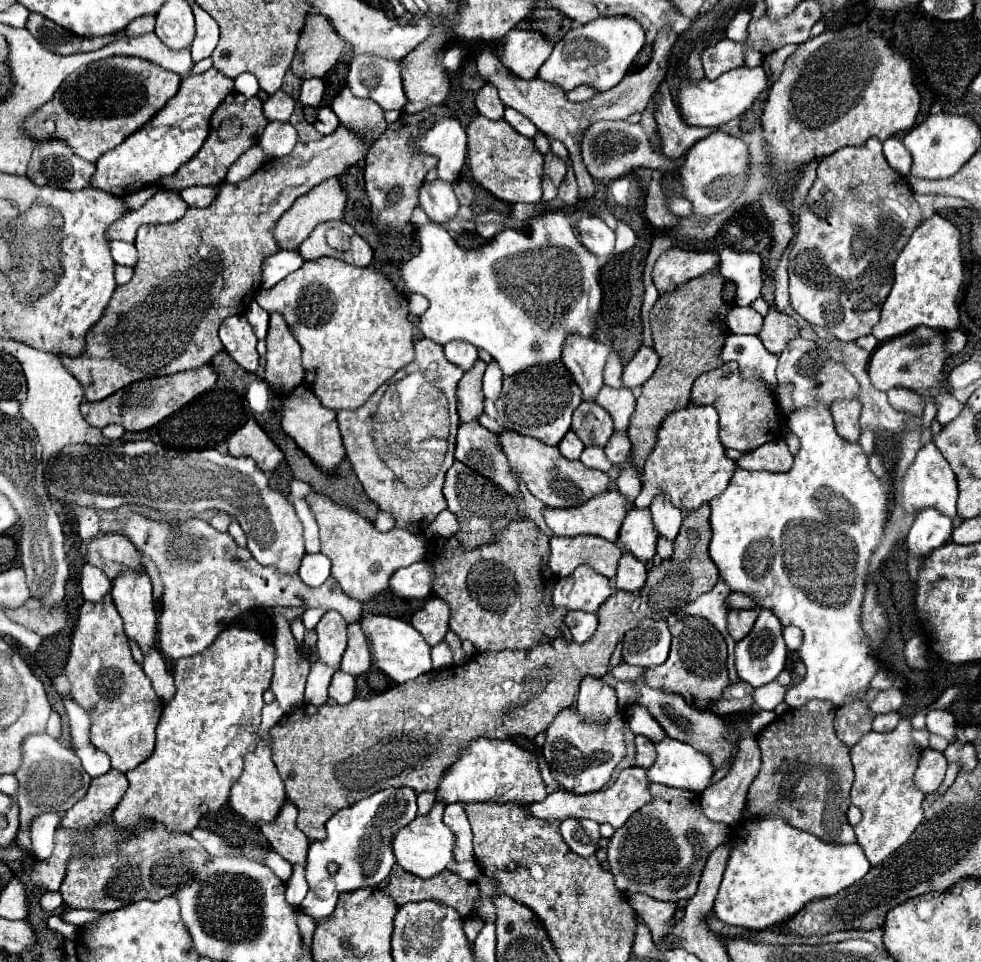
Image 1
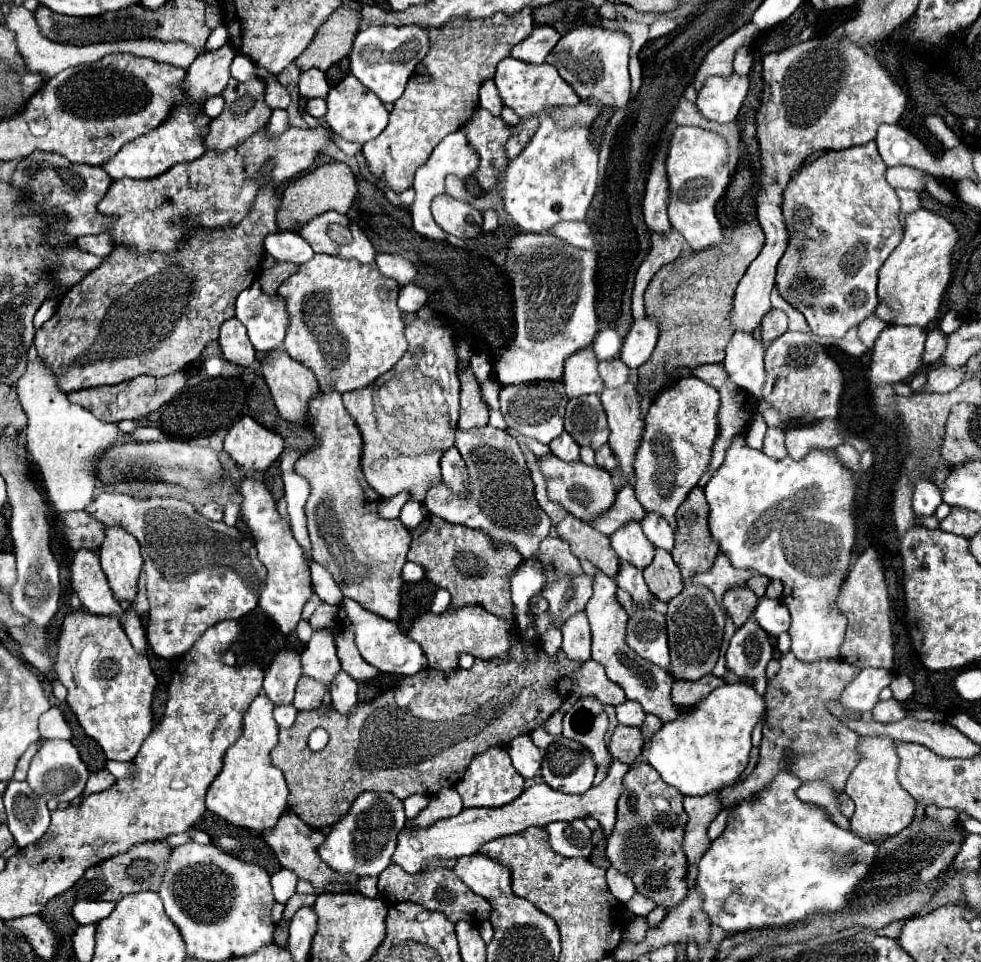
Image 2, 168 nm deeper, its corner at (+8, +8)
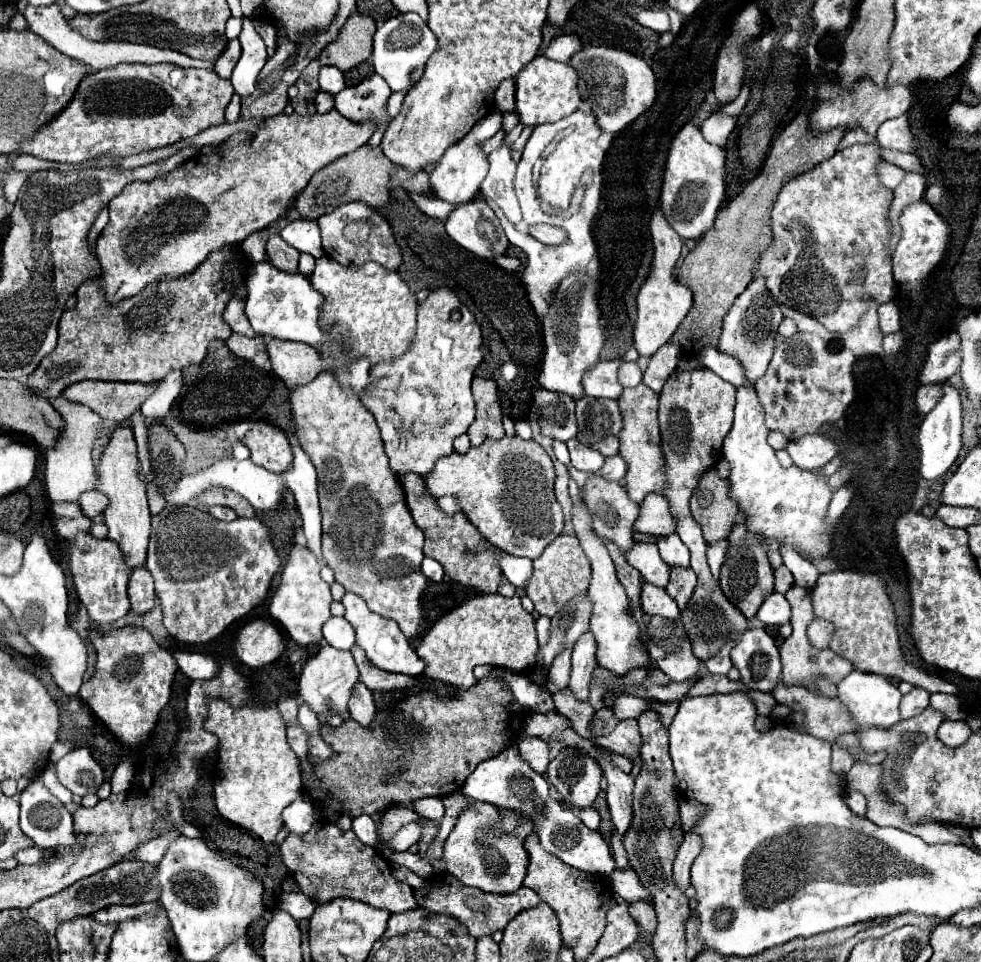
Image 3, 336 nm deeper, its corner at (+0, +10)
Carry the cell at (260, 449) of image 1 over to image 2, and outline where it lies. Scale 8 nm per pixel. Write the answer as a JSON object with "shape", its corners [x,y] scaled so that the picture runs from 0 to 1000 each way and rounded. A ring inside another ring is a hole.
{"shape":[[[256,432],[246,435],[229,453],[229,470],[235,472],[235,476],[250,489],[250,491],[270,491],[288,470],[288,455],[272,445],[268,445],[264,439],[260,439]]]}

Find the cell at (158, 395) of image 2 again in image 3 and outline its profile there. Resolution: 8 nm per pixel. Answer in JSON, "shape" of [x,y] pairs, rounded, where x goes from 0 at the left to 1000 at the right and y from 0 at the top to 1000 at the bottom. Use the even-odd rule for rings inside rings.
{"shape":[[[78,397],[72,399],[64,410],[74,416],[89,420],[105,437],[127,439],[144,420],[158,407],[160,397]]]}

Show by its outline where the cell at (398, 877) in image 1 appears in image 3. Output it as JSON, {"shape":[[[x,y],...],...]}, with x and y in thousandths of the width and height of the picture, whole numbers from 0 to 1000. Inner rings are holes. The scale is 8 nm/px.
{"shape":[[[445,906],[445,909],[441,909],[441,917],[433,915],[433,921],[423,925],[423,936],[433,946],[466,954],[468,958],[472,958],[476,963],[476,967],[478,967],[478,971],[482,975],[501,973],[505,967],[513,967],[517,963],[517,958],[525,950],[529,950],[531,946],[541,944],[541,942],[545,942],[545,940],[551,938],[549,931],[543,925],[535,923],[535,921],[531,921],[523,929],[498,929],[498,927],[490,927],[488,923],[478,923],[478,921],[470,919],[458,906]]]}

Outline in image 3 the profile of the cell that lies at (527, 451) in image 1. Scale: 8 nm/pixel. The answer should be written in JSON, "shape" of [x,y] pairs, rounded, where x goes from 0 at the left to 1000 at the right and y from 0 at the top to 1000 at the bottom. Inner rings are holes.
{"shape":[[[607,493],[598,499],[598,503],[594,505],[594,522],[598,524],[600,532],[602,532],[602,541],[604,541],[604,549],[607,555],[613,557],[615,561],[623,561],[629,565],[629,570],[633,574],[639,574],[645,565],[645,543],[651,534],[651,524],[647,524],[637,507],[633,503],[627,503],[623,499],[617,499],[615,495]]]}

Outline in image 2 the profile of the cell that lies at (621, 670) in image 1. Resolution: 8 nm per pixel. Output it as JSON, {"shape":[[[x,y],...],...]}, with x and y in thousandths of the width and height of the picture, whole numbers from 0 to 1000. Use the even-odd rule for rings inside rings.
{"shape":[[[609,593],[607,601],[604,601],[604,620],[596,632],[596,638],[600,642],[602,649],[602,659],[604,659],[604,686],[617,692],[619,703],[631,711],[637,721],[639,728],[649,728],[657,740],[668,742],[674,746],[674,751],[682,751],[684,746],[692,746],[692,736],[684,730],[684,701],[672,696],[672,692],[651,684],[647,680],[647,676],[643,676],[637,667],[639,661],[639,636],[637,632],[629,626],[629,605],[625,601],[621,601],[619,597],[615,597],[613,593]]]}

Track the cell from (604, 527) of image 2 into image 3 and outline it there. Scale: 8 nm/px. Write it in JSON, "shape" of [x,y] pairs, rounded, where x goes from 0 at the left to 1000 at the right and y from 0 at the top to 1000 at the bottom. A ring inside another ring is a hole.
{"shape":[[[664,514],[655,520],[651,541],[647,541],[647,553],[666,557],[680,557],[688,553],[688,538],[682,532],[682,524],[674,514]]]}

